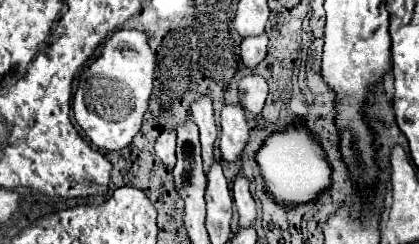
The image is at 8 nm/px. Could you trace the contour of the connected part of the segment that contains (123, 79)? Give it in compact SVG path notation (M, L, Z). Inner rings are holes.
M116 30L104 42L100 58L96 62L92 62L88 68L82 70L78 90L74 92L74 98L72 98L74 118L94 146L104 148L108 152L114 152L114 150L118 152L118 150L130 146L132 138L140 132L142 118L148 110L148 100L150 100L150 94L152 94L152 82L154 82L154 70L156 70L156 56L150 50L144 32Z

